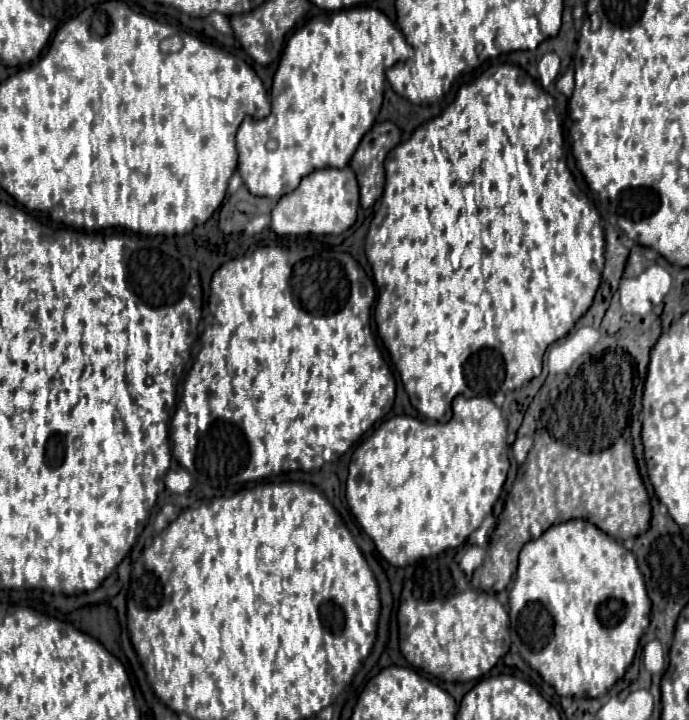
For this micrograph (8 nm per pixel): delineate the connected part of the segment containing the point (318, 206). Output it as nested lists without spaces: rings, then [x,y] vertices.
[[[349,166],[337,170],[337,168],[325,168],[325,170],[315,170],[309,176],[305,176],[301,180],[301,184],[297,186],[297,190],[293,190],[291,194],[283,196],[277,206],[273,208],[273,220],[271,220],[271,228],[275,234],[279,236],[339,236],[345,230],[349,230],[355,220],[357,220],[357,208],[359,208],[359,186],[355,180],[355,174],[351,172]]]

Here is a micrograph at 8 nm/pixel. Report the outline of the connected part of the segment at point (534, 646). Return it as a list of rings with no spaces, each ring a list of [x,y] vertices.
[[[569,520],[551,526],[541,538],[531,540],[519,554],[519,568],[509,592],[511,640],[521,658],[555,688],[559,696],[597,698],[605,694],[631,666],[639,640],[649,626],[651,600],[635,556],[617,546],[617,540],[587,520]]]

